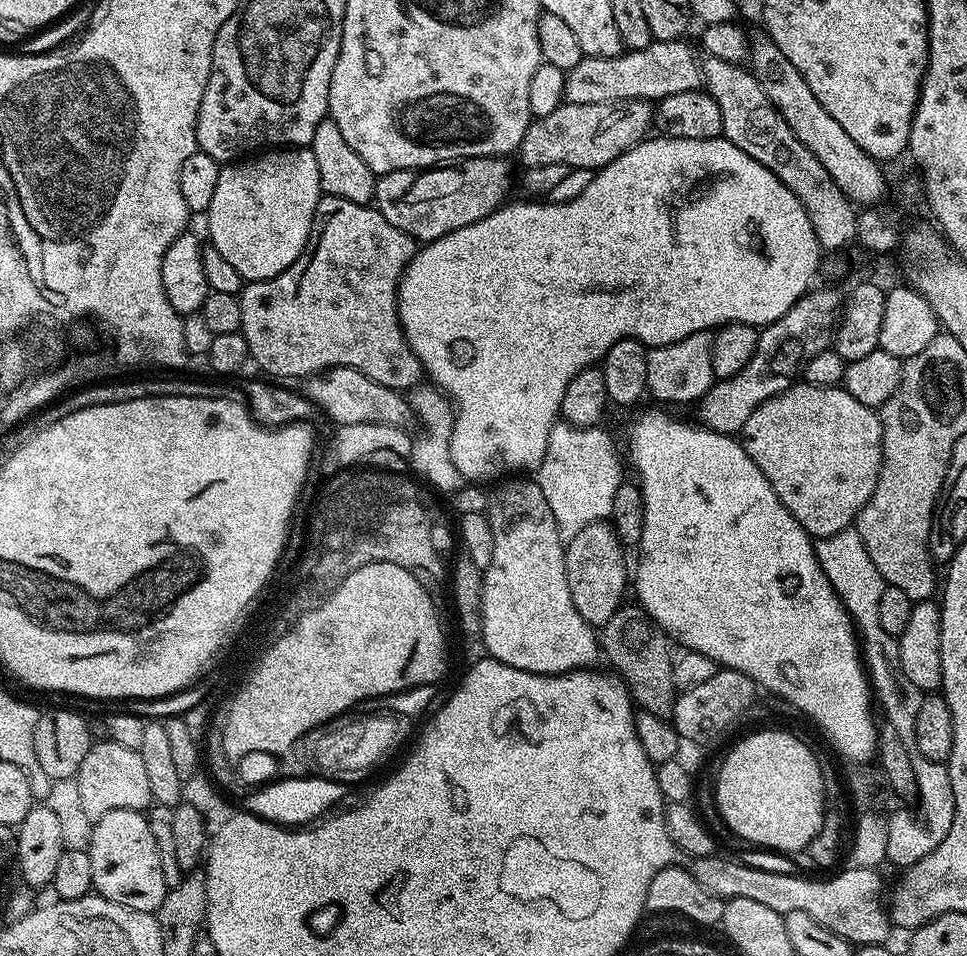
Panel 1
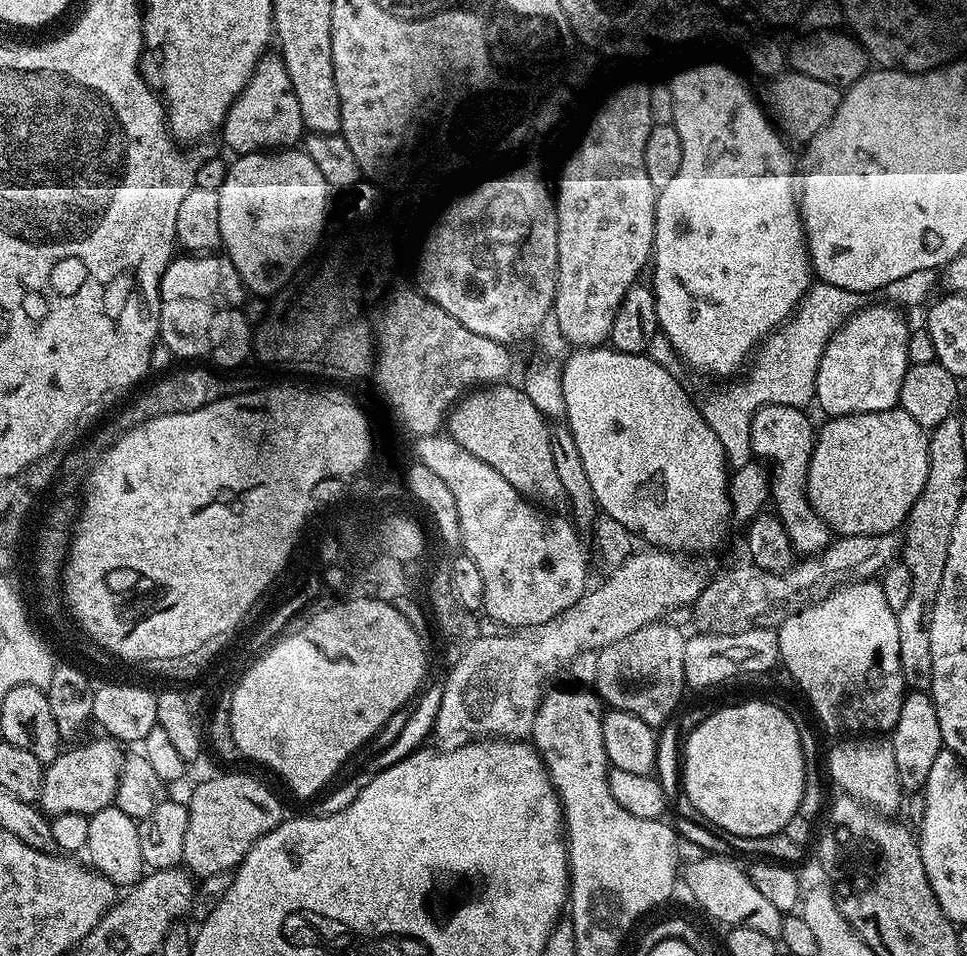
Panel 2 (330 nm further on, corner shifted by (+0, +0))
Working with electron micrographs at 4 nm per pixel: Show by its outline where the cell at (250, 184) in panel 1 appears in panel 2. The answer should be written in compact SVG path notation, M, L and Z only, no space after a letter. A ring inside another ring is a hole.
M257 150L237 155L235 159L233 164L227 165L224 181L218 189L220 242L223 251L228 251L228 260L233 270L240 275L249 293L268 298L296 271L301 271L300 263L304 259L307 261L321 243L326 228L326 213L330 208L330 189L322 173L314 167L310 158L306 158L303 150Z

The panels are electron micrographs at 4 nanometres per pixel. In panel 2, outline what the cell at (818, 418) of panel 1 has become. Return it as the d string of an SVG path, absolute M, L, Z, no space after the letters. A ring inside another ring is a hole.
M898 406L870 414L834 416L823 422L825 424L819 425L816 433L816 445L806 478L808 501L818 518L837 537L854 534L877 536L897 531L907 521L914 502L918 502L922 486L926 486L929 433Z

